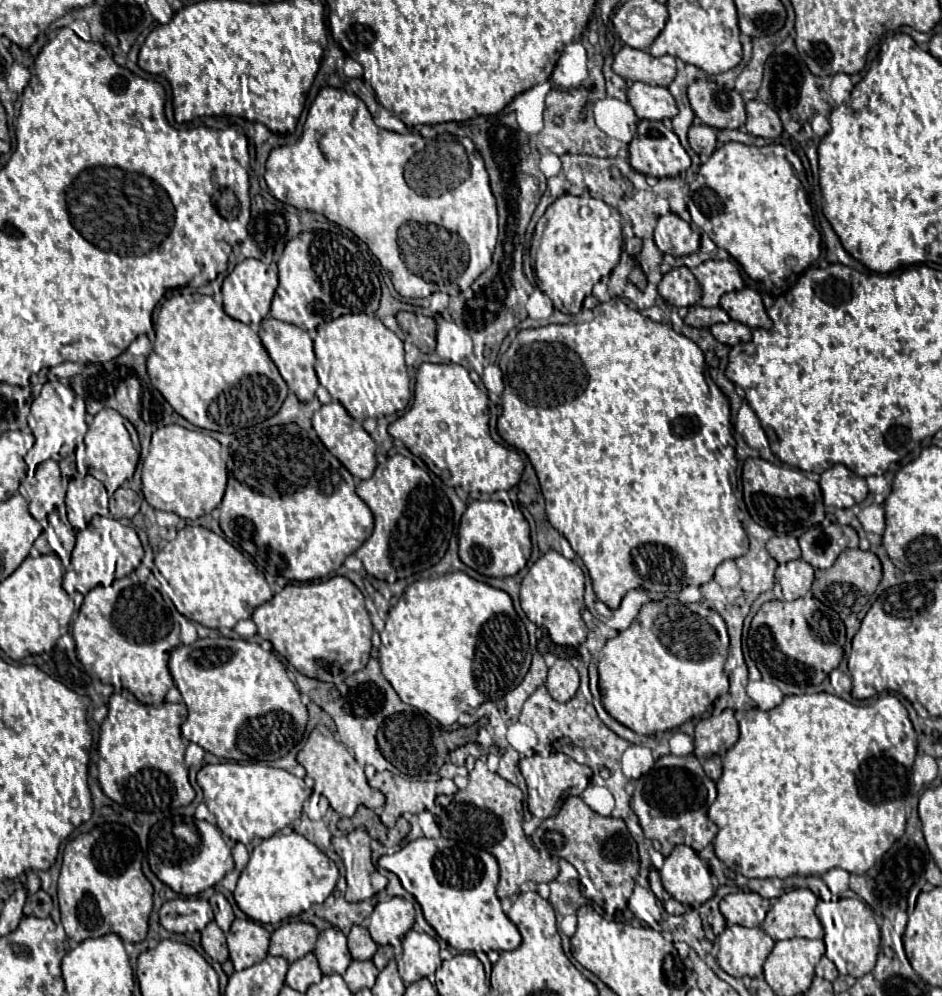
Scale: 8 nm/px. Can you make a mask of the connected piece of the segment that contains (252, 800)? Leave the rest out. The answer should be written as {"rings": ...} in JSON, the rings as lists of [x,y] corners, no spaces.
{"rings":[[[228,761],[218,765],[204,765],[198,771],[198,785],[204,791],[206,807],[216,815],[218,829],[232,841],[244,845],[254,837],[266,839],[296,821],[302,813],[304,801],[310,797],[310,789],[304,779],[276,769],[266,761]]]}

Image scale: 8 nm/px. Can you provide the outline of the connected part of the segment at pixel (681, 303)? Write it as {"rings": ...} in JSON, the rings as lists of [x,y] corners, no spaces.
{"rings":[[[684,265],[668,271],[662,277],[658,285],[658,293],[672,307],[690,307],[700,301],[700,285],[690,273],[690,269]]]}

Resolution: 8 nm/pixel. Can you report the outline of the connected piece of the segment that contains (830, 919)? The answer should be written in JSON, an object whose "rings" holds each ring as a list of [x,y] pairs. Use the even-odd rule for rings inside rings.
{"rings":[[[854,898],[829,902],[819,900],[815,915],[824,929],[822,940],[826,947],[825,955],[834,961],[840,975],[852,975],[860,979],[868,971],[872,971],[872,967],[876,965],[876,955],[880,951],[880,929],[874,911],[866,903]],[[846,901],[854,901],[854,903],[846,903]]]}

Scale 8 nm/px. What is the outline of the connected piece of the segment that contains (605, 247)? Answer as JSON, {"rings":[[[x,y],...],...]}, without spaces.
{"rings":[[[590,195],[558,197],[536,225],[530,257],[538,279],[538,289],[544,291],[554,307],[568,315],[578,315],[582,301],[592,293],[592,287],[608,275],[620,259],[622,225],[616,209]]]}

